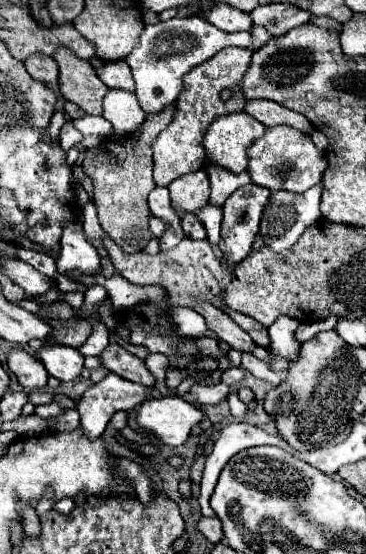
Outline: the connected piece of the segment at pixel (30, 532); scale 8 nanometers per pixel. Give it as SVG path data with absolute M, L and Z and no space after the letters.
M21 503L19 513L23 517L23 531L27 537L39 537L41 535L41 525L39 525L39 517L35 513L35 509L29 503Z

